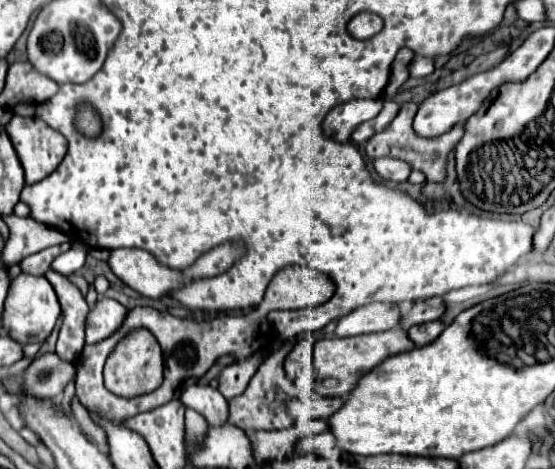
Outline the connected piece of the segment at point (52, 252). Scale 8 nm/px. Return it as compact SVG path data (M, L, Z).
M66 242L66 244L50 246L50 248L44 248L44 250L36 252L36 254L30 254L28 258L20 260L20 270L22 270L22 272L26 272L26 274L44 276L44 274L46 274L46 270L50 268L50 262L52 262L58 254L62 254L62 252L70 250L70 248L72 248L72 244L70 244L70 242Z

